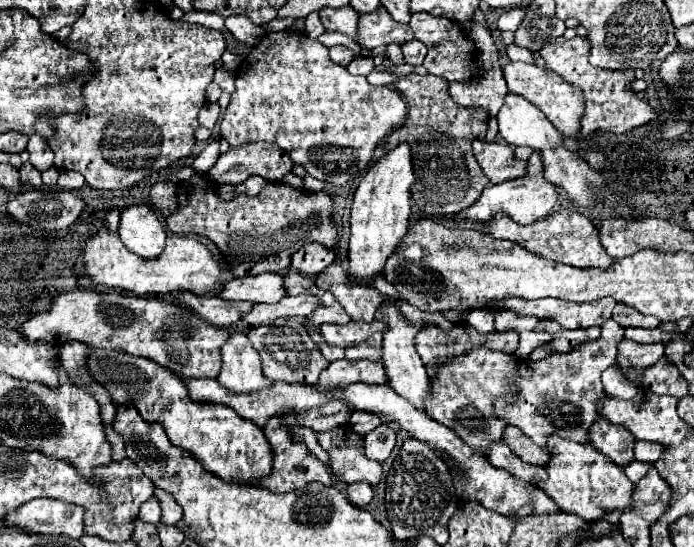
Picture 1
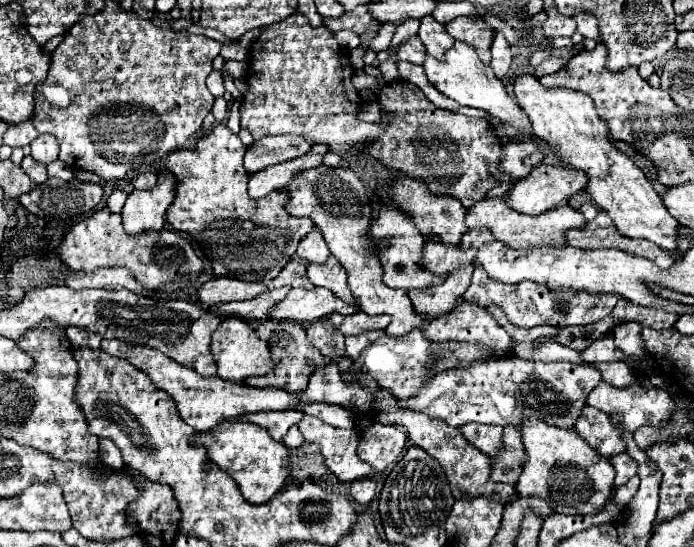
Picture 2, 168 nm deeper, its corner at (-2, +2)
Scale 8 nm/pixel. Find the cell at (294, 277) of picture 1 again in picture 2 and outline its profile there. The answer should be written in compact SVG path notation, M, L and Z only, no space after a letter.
M292 258L282 268L282 272L274 278L274 288L282 288L282 286L290 286L290 288L296 288L296 286L314 288L310 284L310 280L306 278L306 264L300 258Z

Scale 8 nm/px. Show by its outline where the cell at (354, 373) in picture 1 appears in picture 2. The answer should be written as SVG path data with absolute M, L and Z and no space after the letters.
M414 328L410 334L400 336L400 338L380 336L356 360L356 372L370 374L382 388L388 388L394 392L396 398L406 400L408 396L414 396L414 392L420 390L426 380L430 380L430 374L432 374L432 372L428 372L430 362L432 362L430 342L424 338L420 328Z

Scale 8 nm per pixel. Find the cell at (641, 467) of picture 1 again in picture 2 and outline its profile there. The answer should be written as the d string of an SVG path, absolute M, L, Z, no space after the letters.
M626 452L610 456L610 462L612 462L614 470L616 470L616 478L614 478L614 486L616 488L626 484L636 474L636 462Z

